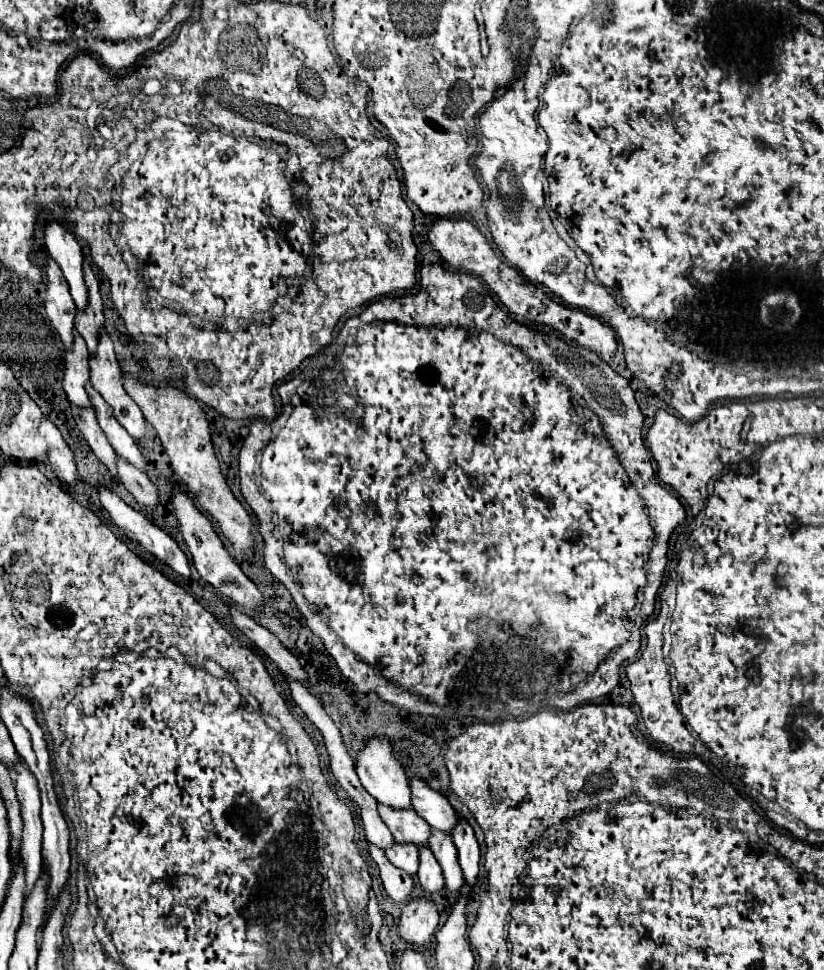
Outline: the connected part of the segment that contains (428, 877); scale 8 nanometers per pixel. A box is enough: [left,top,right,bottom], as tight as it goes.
[417,846,445,894]

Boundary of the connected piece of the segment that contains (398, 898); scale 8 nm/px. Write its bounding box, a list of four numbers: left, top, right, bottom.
[369,842,413,902]

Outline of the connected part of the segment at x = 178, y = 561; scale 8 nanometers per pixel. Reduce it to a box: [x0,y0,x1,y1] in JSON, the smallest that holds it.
[99,486,189,576]

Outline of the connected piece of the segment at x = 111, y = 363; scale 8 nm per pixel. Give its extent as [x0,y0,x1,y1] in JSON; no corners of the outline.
[89,330,145,436]

